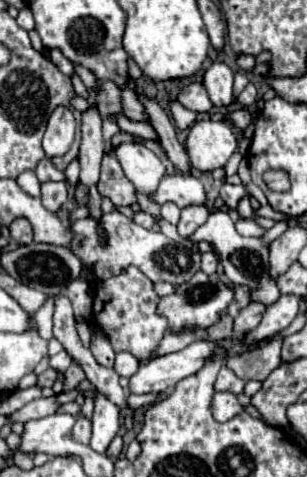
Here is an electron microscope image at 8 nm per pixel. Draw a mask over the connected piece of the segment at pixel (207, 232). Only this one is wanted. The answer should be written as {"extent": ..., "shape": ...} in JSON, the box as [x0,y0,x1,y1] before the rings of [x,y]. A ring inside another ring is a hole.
{"extent":[188,211,286,305],"shape":[[[212,211],[210,219],[198,227],[190,237],[188,241],[196,243],[196,241],[210,241],[214,245],[214,249],[220,253],[222,257],[222,267],[224,267],[224,273],[226,277],[234,283],[234,285],[250,285],[252,289],[252,299],[254,301],[262,301],[264,305],[272,305],[278,297],[280,297],[280,291],[276,287],[276,281],[270,277],[268,269],[270,269],[270,263],[268,263],[268,245],[280,237],[284,231],[286,231],[286,223],[280,221],[276,223],[272,229],[268,229],[264,235],[260,237],[242,237],[238,235],[236,227],[234,227],[234,221],[232,217],[226,213],[226,211]]]}

